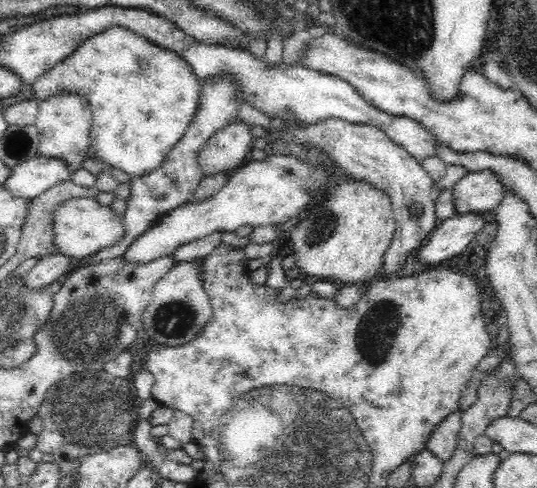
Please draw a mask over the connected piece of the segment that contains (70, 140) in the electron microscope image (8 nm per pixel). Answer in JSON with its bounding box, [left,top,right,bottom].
[34,93,92,172]

